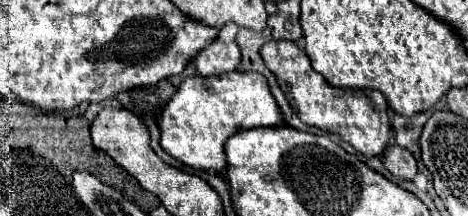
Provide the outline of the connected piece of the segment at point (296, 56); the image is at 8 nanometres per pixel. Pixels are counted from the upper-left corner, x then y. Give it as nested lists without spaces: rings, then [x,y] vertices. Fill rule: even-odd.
[[[271,41],[261,49],[267,69],[275,75],[279,87],[287,95],[291,107],[307,125],[337,133],[345,143],[351,143],[365,157],[379,157],[389,147],[391,119],[387,115],[387,101],[373,89],[333,89],[323,75],[313,71],[309,57],[293,41]]]

